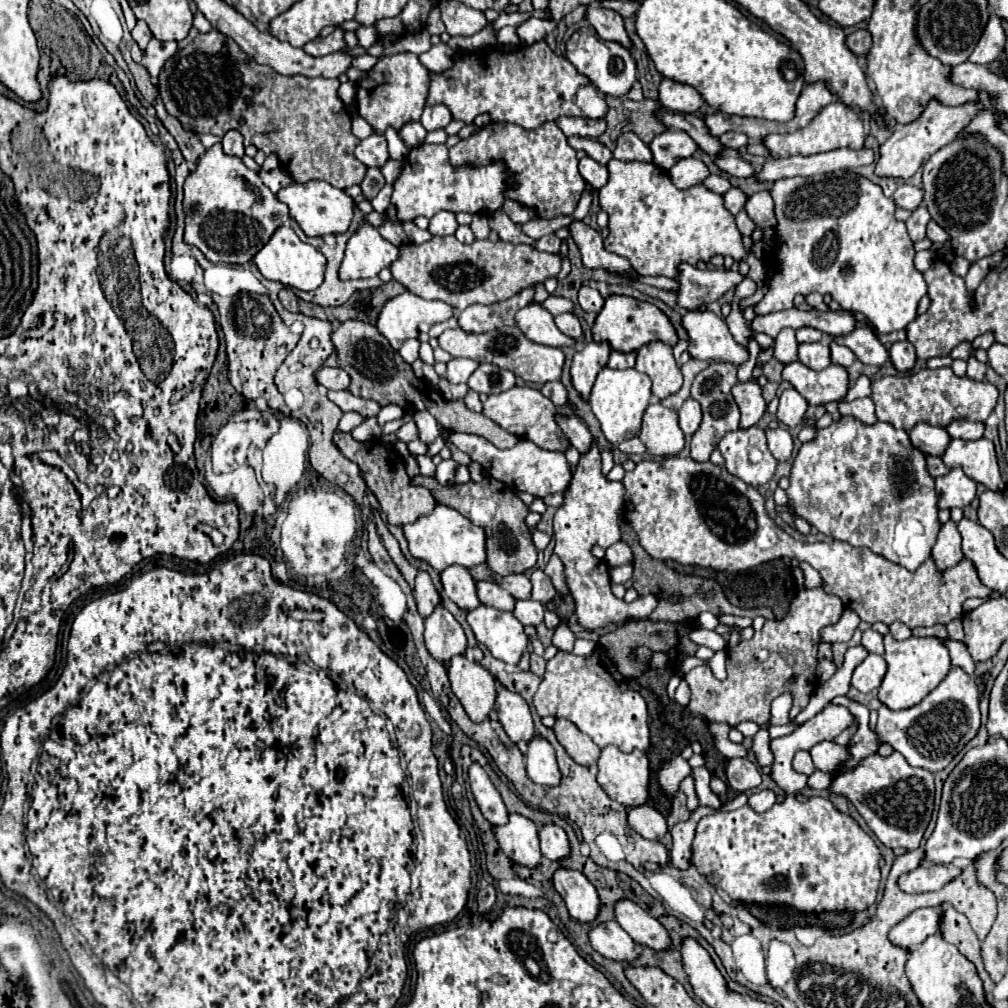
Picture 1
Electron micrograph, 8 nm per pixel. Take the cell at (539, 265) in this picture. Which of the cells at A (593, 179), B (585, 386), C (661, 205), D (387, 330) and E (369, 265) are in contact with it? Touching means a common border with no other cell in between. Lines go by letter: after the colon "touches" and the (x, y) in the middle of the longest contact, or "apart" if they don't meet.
A: apart
B: apart
C: apart
D: touches (432, 299)
E: touches (396, 257)

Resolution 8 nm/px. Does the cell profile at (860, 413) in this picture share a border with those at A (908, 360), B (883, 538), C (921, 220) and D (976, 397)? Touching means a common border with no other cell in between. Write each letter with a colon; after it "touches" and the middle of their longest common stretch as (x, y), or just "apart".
A: apart
B: touches (859, 420)
C: apart
D: touches (874, 408)

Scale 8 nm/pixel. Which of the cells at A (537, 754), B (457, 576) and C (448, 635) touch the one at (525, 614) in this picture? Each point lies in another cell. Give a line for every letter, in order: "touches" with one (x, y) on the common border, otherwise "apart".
A: apart
B: apart
C: apart

